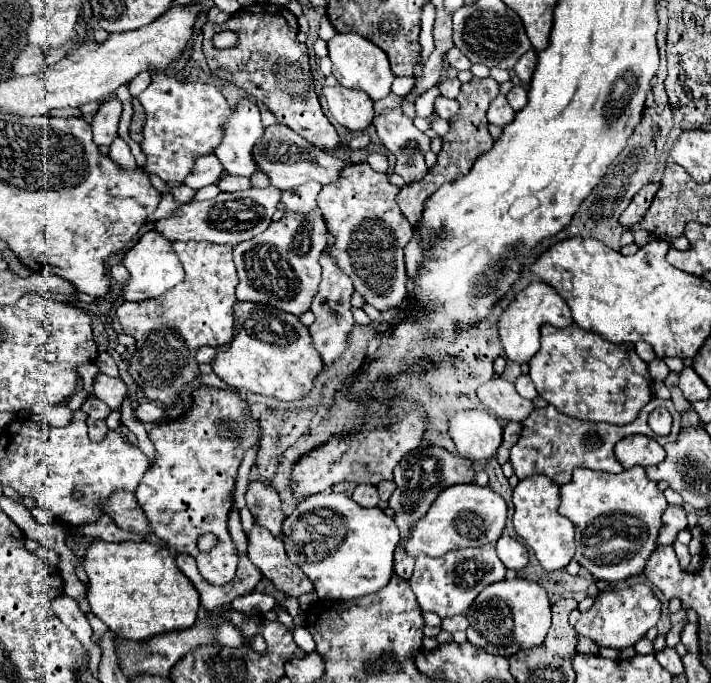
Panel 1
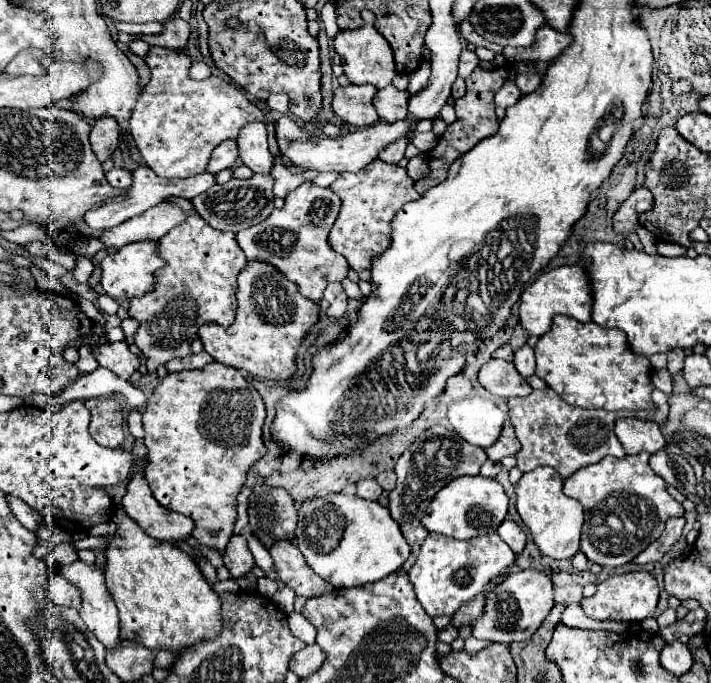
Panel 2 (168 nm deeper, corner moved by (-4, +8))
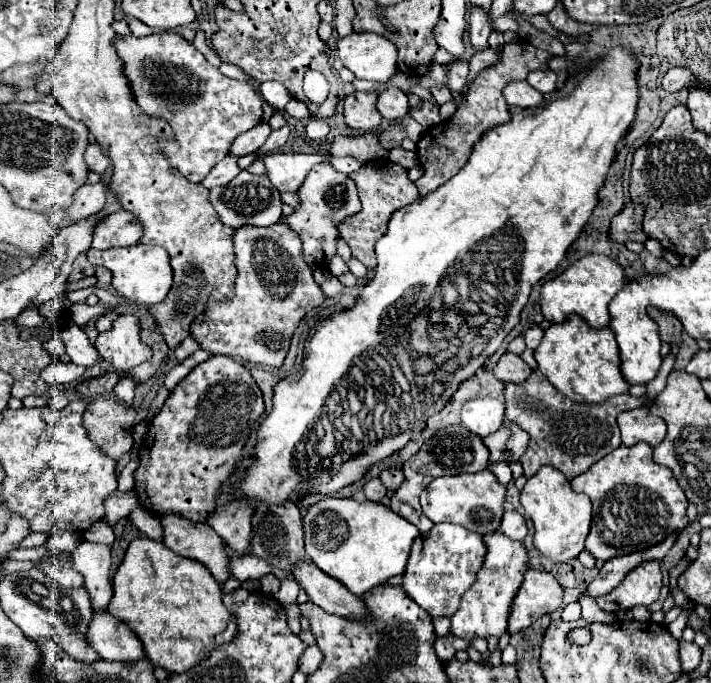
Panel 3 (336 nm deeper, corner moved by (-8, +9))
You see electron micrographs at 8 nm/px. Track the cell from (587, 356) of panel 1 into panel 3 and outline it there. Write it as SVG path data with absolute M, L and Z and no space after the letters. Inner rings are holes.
M571 314L561 324L551 324L539 348L535 350L535 360L539 370L547 376L547 380L569 400L575 402L605 402L611 396L629 392L629 382L621 376L621 358L619 346L615 342L611 328L593 328L587 320L577 314Z

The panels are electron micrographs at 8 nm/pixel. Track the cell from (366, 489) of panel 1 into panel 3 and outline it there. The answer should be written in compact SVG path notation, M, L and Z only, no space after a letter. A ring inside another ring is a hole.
M373 478L373 480L369 480L365 486L363 486L363 492L365 492L365 498L367 500L373 500L373 502L379 502L383 496L385 496L385 486L383 486L383 482L379 480L379 478Z

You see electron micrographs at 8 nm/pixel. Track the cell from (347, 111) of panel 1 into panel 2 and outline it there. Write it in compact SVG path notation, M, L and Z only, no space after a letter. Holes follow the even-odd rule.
M347 85L339 87L333 95L335 113L353 127L371 127L379 121L377 111L371 103L375 97L373 85Z

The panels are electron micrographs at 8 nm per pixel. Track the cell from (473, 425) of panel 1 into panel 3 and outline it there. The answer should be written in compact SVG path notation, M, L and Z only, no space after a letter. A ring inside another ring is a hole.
M475 398L469 400L461 410L461 422L479 438L487 438L497 432L503 424L505 404L493 398Z

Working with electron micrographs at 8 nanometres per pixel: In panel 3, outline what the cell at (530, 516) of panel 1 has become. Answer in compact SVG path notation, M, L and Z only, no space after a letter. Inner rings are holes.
M543 466L533 478L525 482L521 492L521 506L533 520L535 548L553 562L569 562L585 550L585 538L591 526L591 500L585 494L571 490L563 472L553 466Z

